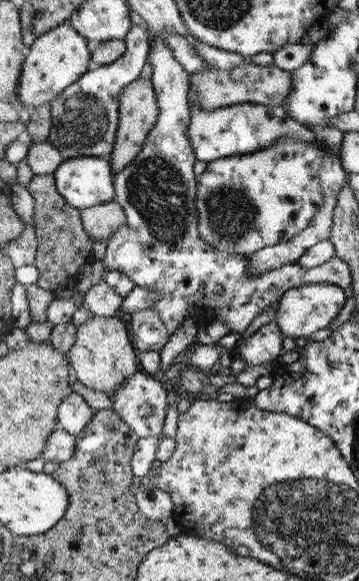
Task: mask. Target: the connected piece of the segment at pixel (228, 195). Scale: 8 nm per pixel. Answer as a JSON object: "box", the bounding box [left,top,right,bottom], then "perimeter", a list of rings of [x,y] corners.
{"box":[195,138,324,255],"perimeter":[[[282,138],[270,148],[243,155],[213,160],[200,176],[195,205],[199,214],[200,237],[220,254],[252,255],[262,248],[288,243],[300,231],[310,226],[317,210],[324,204],[323,186],[319,170],[323,154],[316,146],[300,140]]]}

